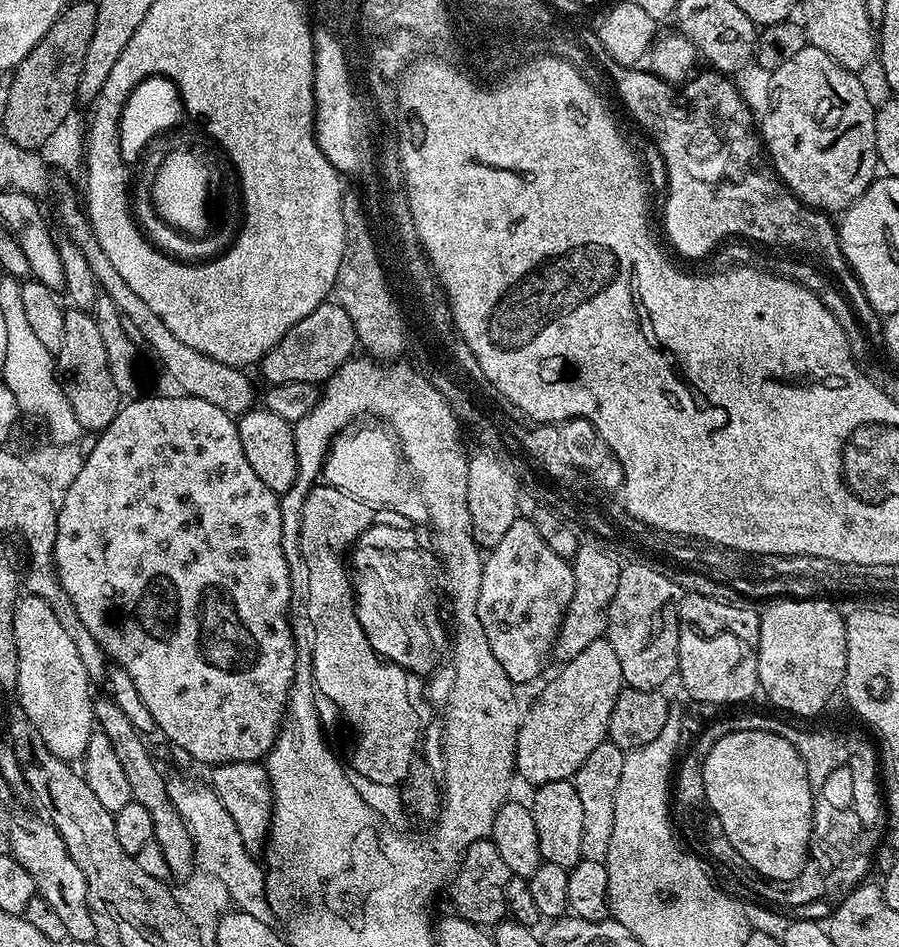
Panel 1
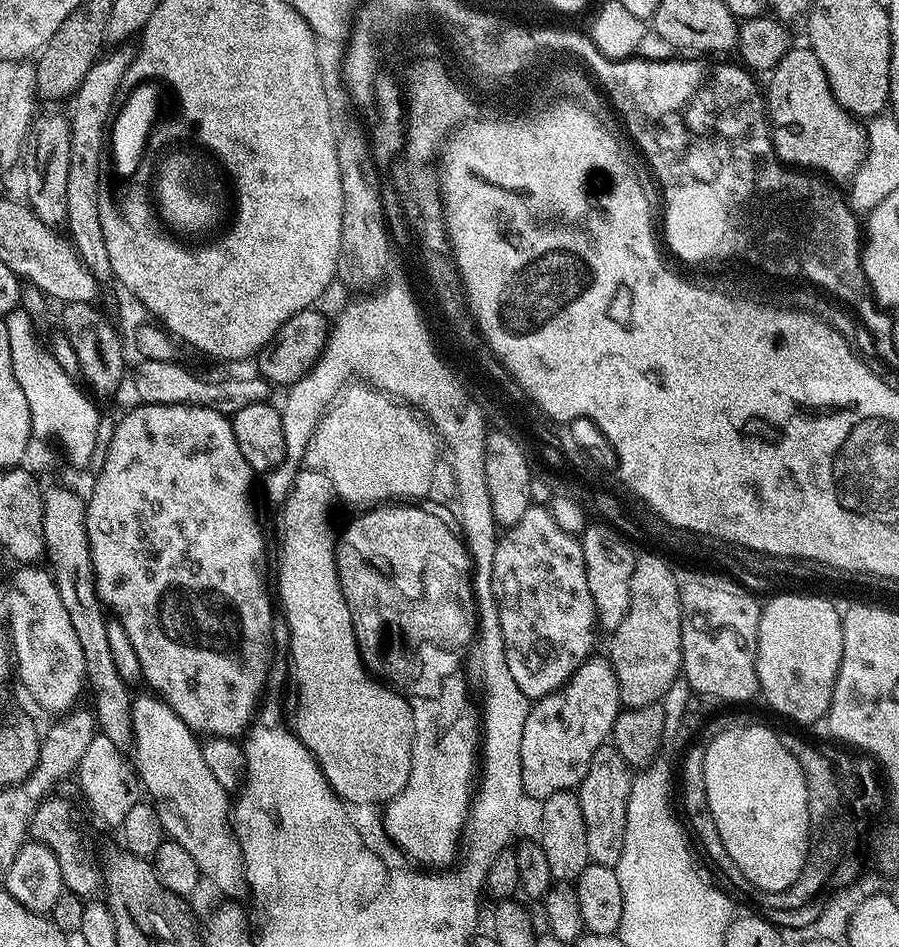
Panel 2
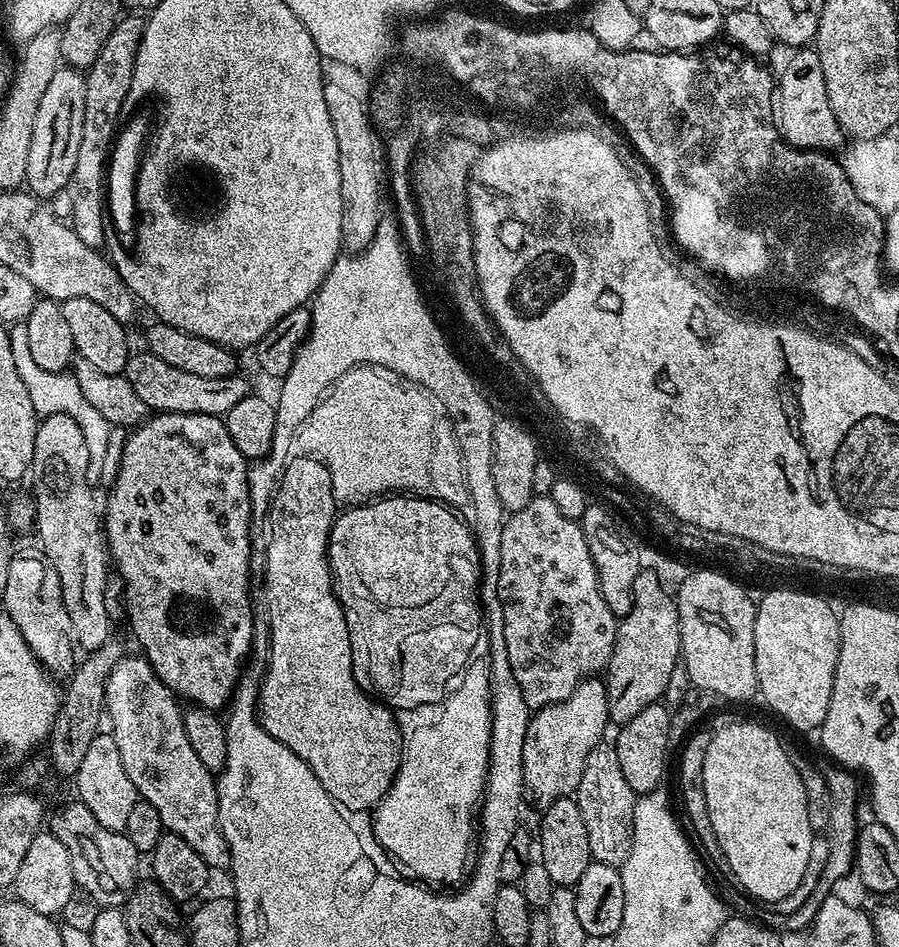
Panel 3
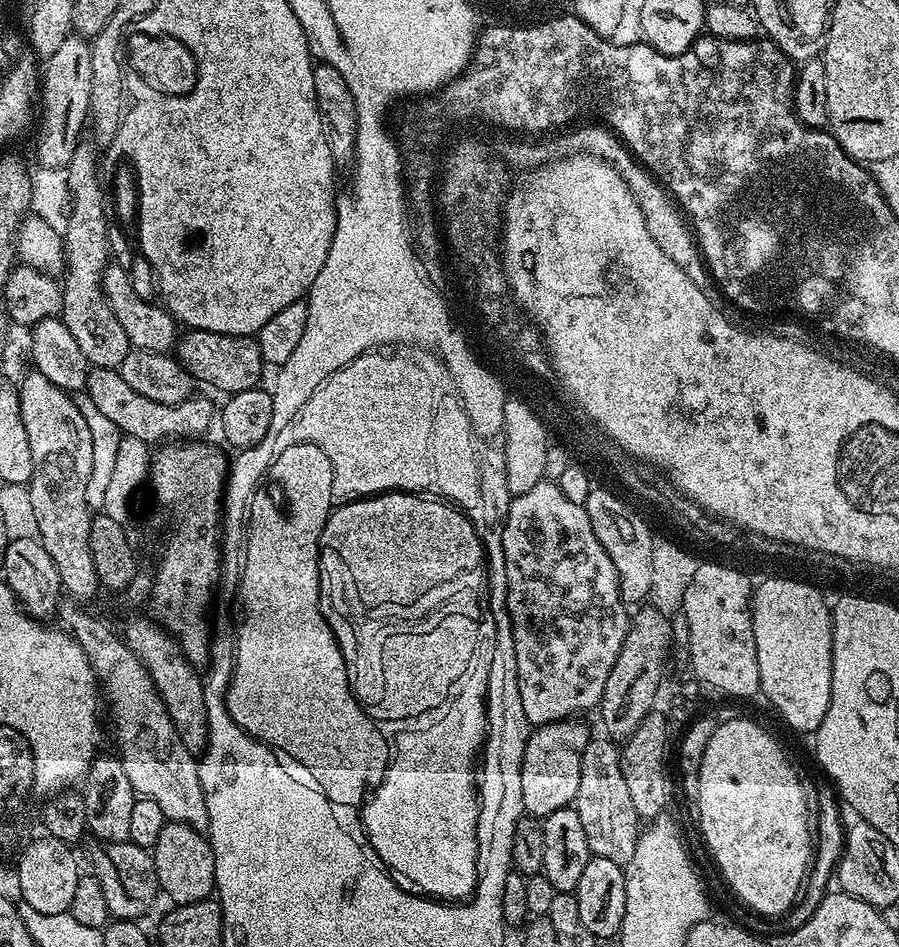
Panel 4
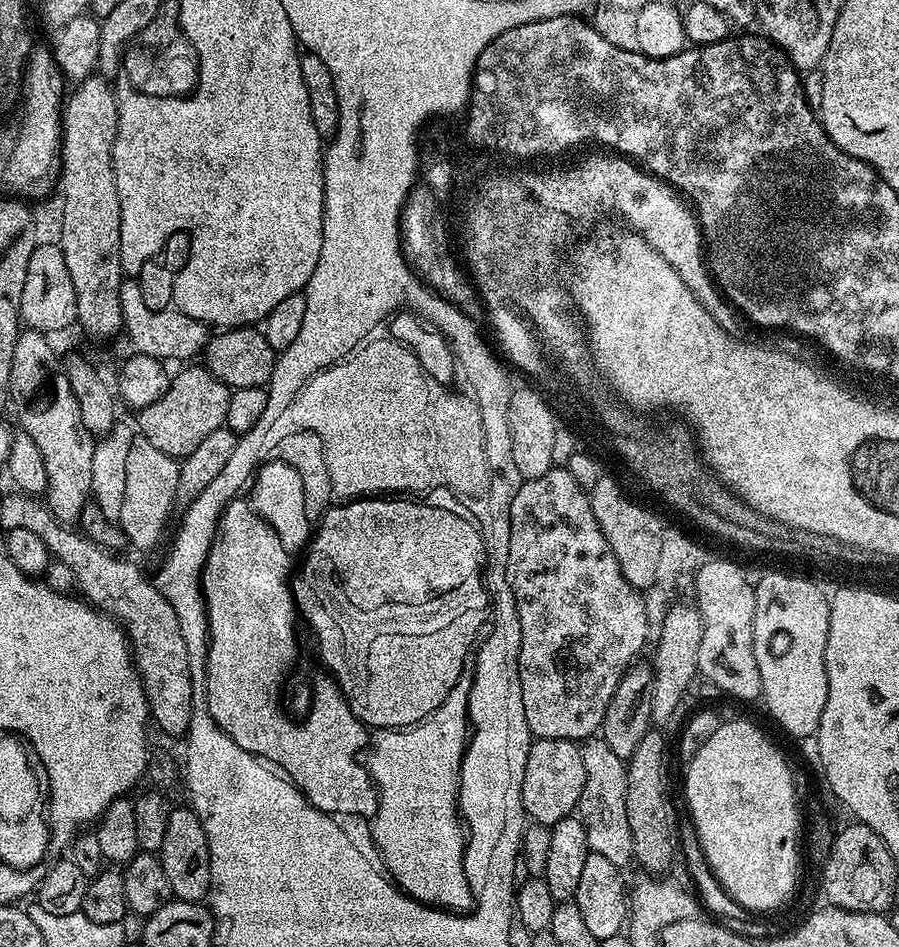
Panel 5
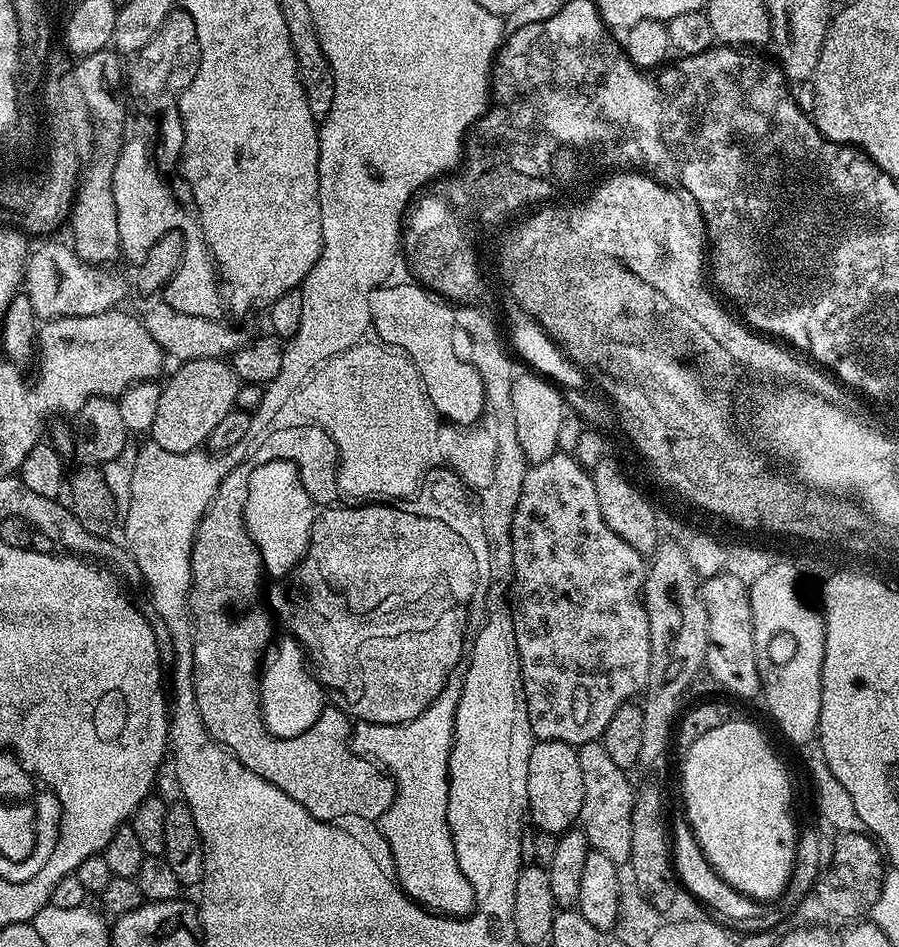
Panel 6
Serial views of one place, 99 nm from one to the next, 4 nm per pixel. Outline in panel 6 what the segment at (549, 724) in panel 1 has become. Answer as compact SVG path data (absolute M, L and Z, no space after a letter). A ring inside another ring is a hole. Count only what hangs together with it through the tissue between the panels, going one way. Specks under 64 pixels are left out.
M557 740L533 743L530 762L526 766L526 783L530 820L539 831L563 834L579 821L584 779L582 766L578 766L578 751L573 745Z

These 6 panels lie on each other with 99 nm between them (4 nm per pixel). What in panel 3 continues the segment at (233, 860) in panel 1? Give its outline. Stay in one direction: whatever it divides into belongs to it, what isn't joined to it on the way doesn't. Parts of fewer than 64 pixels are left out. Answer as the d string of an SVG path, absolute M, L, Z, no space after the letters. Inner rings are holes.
M130 654L113 666L105 686L105 711L112 724L111 735L122 755L122 766L135 786L137 795L150 802L157 810L165 831L178 834L185 839L203 860L209 869L231 867L232 855L229 844L221 832L218 818L218 796L215 775L199 761L198 754L191 749L190 740L186 736L183 711L176 694L169 690L161 679L157 678L147 659L140 654Z

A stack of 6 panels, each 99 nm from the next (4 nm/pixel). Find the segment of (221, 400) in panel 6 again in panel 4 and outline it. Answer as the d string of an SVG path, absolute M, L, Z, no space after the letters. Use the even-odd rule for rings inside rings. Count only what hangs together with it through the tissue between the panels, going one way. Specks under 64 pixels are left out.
M92 368L88 373L86 395L105 418L110 418L114 426L125 436L133 436L149 446L161 442L180 442L185 438L200 438L204 431L214 424L214 408L206 397L194 394L177 404L150 402L142 394L137 394L125 380L120 371L114 368Z

